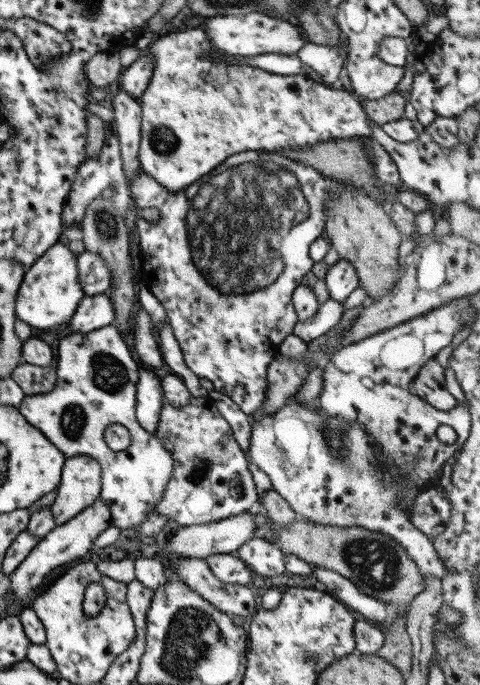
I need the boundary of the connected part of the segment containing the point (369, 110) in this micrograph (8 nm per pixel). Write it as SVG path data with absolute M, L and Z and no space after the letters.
M395 89L378 99L363 98L360 104L366 116L378 125L384 122L404 118L404 106L407 100Z

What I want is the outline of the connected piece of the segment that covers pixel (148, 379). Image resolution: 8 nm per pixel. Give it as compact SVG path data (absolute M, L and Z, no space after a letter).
M140 364L135 390L135 420L143 430L153 434L157 429L157 421L159 421L164 400L160 379L151 369Z

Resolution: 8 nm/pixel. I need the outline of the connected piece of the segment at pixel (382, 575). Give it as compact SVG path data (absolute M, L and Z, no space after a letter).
M252 510L251 514L260 538L275 544L284 555L295 554L309 564L344 576L361 594L383 601L390 614L396 612L397 607L403 607L407 612L411 599L425 588L423 575L407 556L405 548L386 534L359 526L313 525L304 519L279 525Z

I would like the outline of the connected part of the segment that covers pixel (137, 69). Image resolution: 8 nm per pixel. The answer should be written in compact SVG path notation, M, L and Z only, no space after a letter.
M142 50L137 59L123 68L116 85L121 86L125 93L129 93L129 97L133 95L133 99L139 99L151 74L153 74L153 57L149 55L149 51Z

